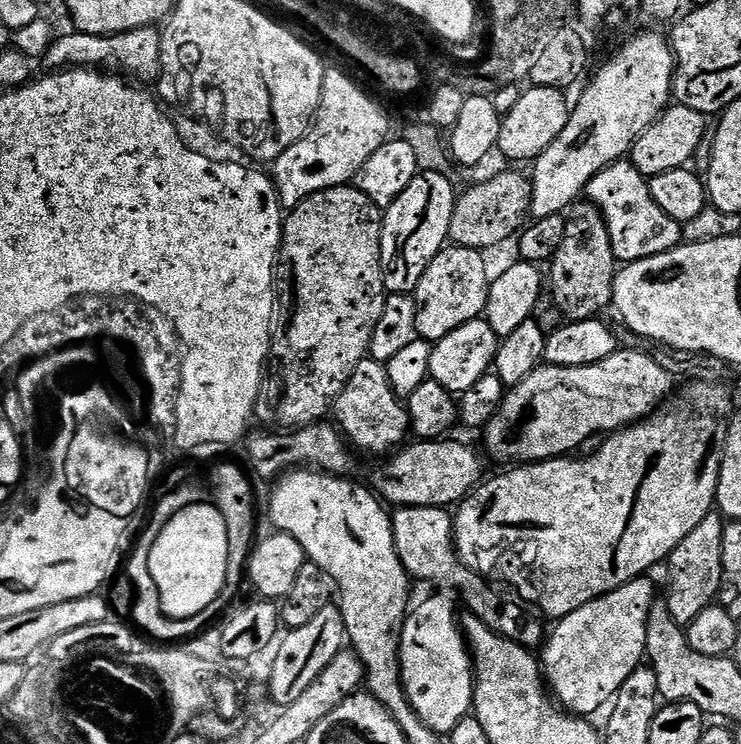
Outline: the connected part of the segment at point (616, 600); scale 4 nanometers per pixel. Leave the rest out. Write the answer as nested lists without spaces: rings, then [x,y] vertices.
[[[643,575],[626,582],[626,586],[618,586],[618,590],[574,610],[574,614],[562,617],[553,627],[556,629],[553,632],[551,629],[542,648],[542,675],[561,709],[581,718],[595,717],[595,712],[615,697],[622,682],[626,682],[626,678],[630,678],[630,674],[645,663],[646,624],[652,605],[658,600],[656,588],[648,579],[647,575]]]

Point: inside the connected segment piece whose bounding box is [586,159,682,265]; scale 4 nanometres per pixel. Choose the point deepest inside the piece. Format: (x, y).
(639, 228)

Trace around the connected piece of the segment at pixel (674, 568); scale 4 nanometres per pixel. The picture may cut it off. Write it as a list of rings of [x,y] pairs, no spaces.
[[[713,510],[678,542],[678,546],[669,554],[666,561],[668,576],[672,579],[672,589],[668,592],[666,603],[672,611],[674,622],[687,626],[702,614],[720,595],[722,583],[722,534],[724,533],[725,517]]]

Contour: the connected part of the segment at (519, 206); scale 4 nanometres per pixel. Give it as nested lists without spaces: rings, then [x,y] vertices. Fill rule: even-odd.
[[[520,172],[493,175],[484,184],[476,184],[456,201],[456,209],[448,231],[451,243],[483,250],[503,242],[525,227],[532,207],[532,182]]]

